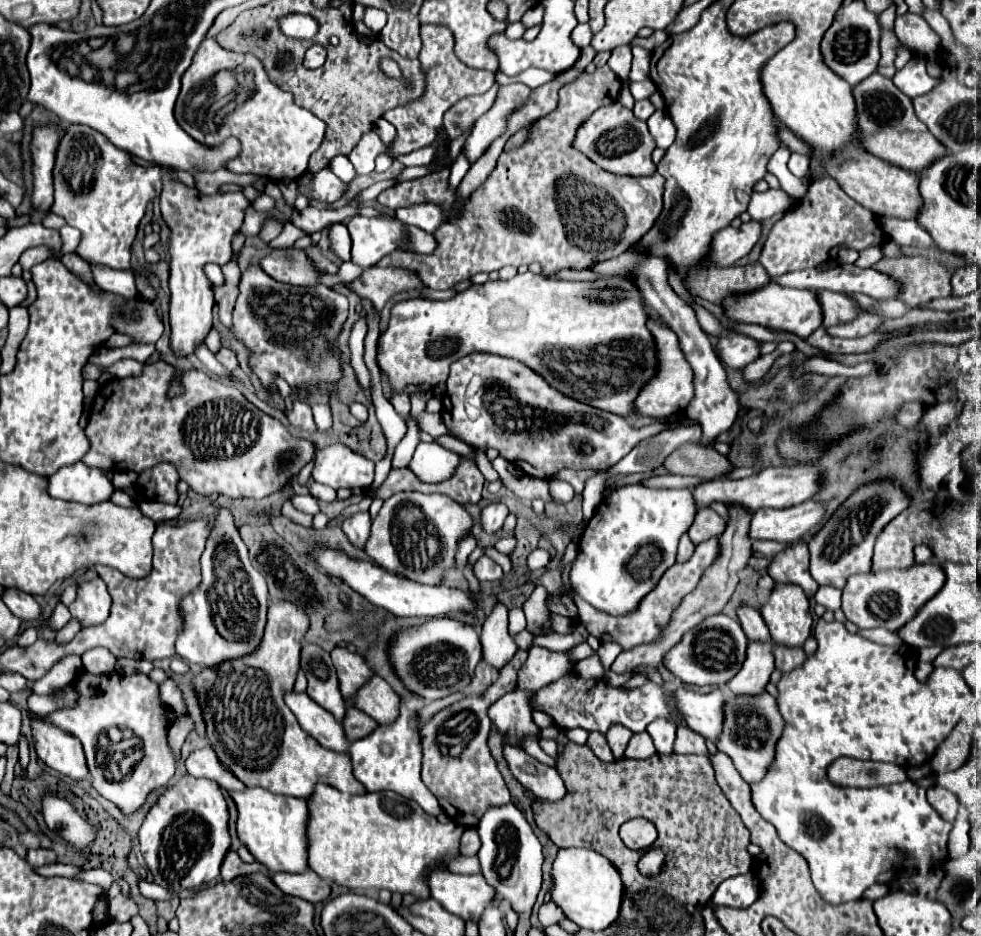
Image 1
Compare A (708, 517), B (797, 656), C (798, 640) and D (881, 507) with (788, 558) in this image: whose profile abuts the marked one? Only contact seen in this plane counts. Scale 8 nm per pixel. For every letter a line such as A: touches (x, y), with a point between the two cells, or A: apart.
A: apart
B: apart
C: touches (796, 585)
D: touches (809, 566)

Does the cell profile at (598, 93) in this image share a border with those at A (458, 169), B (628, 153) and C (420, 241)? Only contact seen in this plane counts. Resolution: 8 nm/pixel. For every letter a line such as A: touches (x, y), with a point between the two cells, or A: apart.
A: touches (447, 180)
B: touches (594, 161)
C: touches (425, 253)

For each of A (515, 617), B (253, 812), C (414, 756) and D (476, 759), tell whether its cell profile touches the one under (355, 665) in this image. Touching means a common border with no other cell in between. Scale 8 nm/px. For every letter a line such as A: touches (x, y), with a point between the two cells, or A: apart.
A: apart
B: apart
C: apart
D: apart

